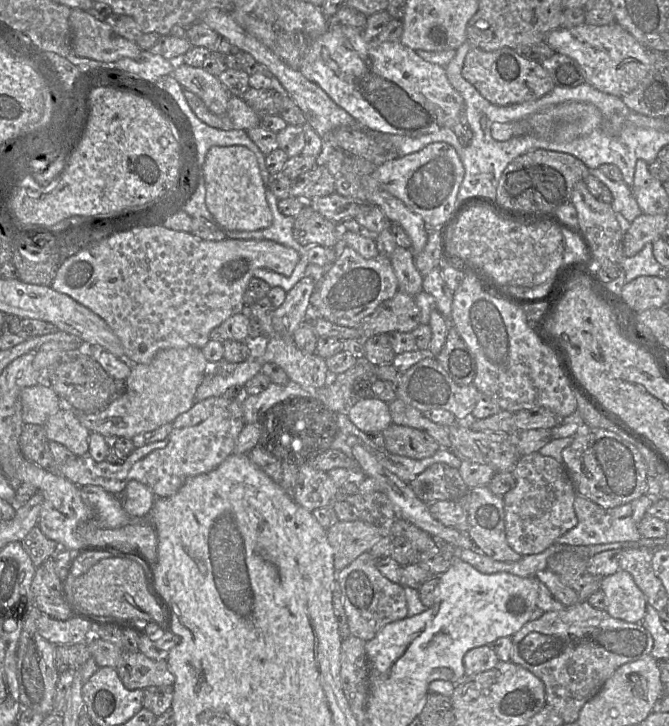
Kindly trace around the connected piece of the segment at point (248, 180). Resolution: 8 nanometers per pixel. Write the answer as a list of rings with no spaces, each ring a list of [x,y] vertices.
[[[212,146],[202,167],[205,204],[224,231],[255,231],[268,228],[273,221],[255,154],[245,146]]]

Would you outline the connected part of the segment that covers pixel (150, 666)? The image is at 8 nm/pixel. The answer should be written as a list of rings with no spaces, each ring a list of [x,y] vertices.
[[[124,651],[116,670],[129,690],[170,686],[175,682],[175,676],[168,669],[166,660],[150,659],[139,651]]]

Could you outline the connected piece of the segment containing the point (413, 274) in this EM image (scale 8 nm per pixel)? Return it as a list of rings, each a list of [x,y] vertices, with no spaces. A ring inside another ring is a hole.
[[[396,247],[390,261],[398,280],[398,291],[412,297],[423,291],[423,276],[414,264],[414,255],[410,249]]]

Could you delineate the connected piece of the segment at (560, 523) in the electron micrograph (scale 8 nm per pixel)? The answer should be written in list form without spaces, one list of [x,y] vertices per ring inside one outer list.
[[[540,452],[522,455],[513,473],[516,485],[503,496],[507,543],[521,556],[539,554],[554,544],[558,537],[577,525],[578,519],[574,510],[576,490],[563,463]]]

